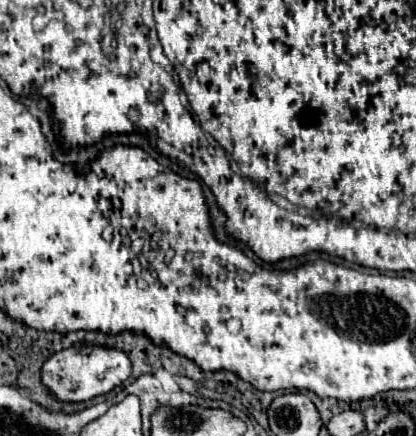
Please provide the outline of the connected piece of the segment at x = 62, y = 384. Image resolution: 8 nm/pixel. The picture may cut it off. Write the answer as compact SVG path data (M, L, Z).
M67 348L53 354L41 368L41 382L49 392L61 402L87 402L99 394L111 392L131 374L131 362L121 350L97 348L99 352L77 352L77 348Z

